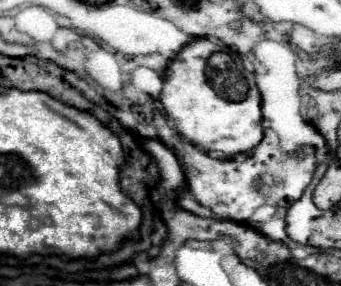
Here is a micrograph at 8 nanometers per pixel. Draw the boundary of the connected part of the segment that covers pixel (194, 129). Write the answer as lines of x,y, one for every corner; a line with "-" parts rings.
208,37
194,39
186,43
172,63
164,71
164,87
160,93
160,103
168,117
176,121
176,129
190,143
202,147
204,151
222,151
224,155
244,153
254,149
262,139
262,115
260,115
260,93
254,81
234,81
232,99
216,95
208,85
204,69
212,51
224,51
226,45
212,41

